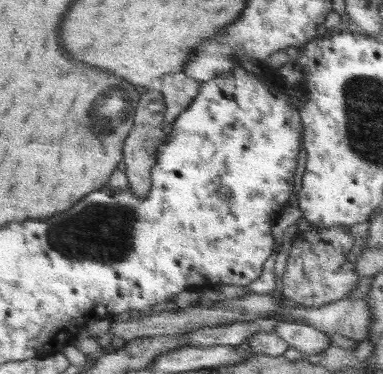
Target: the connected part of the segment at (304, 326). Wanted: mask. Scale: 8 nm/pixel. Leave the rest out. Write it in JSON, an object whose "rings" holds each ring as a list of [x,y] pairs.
{"rings":[[[282,322],[276,324],[272,331],[303,354],[316,355],[321,350],[331,346],[328,333],[316,329],[314,325],[306,322]]]}

